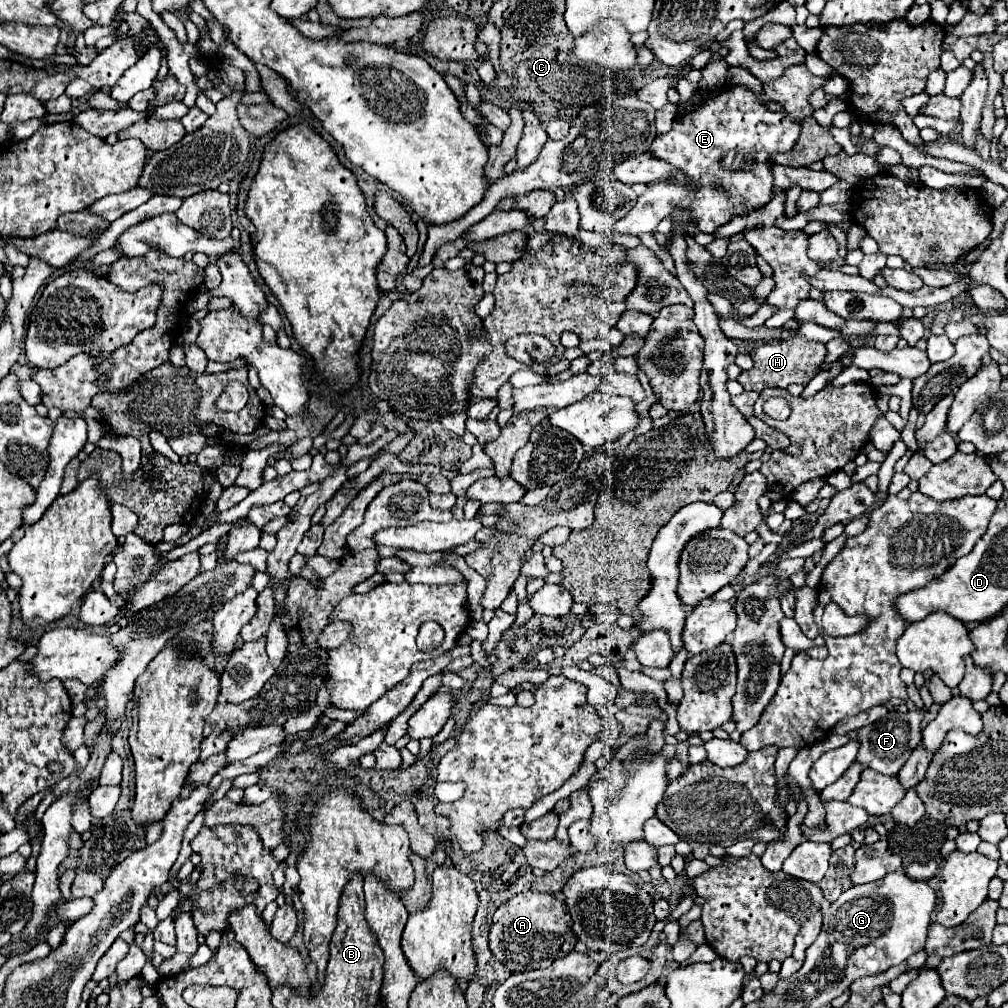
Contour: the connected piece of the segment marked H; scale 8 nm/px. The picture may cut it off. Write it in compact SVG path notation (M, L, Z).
M791 335L779 341L759 341L751 349L755 367L751 371L741 371L737 381L743 385L745 391L757 391L757 393L761 393L767 387L789 387L791 383L805 385L809 377L813 377L817 367L823 363L825 355L827 355L825 343L809 341L803 335Z

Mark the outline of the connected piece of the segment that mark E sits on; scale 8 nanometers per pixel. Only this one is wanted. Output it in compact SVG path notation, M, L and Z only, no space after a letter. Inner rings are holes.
M801 63L787 67L779 79L763 83L761 97L745 85L725 87L715 97L707 99L697 111L675 117L671 131L657 135L649 153L683 171L695 191L689 191L675 177L653 181L615 229L629 235L655 231L661 219L669 217L675 209L681 209L693 215L703 233L715 233L735 215L745 215L751 209L765 207L775 189L771 155L787 153L795 147L801 133L801 121L811 117L815 111L809 97L815 89L823 87L825 81L827 77L813 75L807 65ZM767 103L781 105L781 111L771 113Z

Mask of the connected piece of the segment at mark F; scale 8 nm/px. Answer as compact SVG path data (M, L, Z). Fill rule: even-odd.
M891 711L889 715L885 715L883 719L861 727L857 731L857 741L859 741L859 753L857 753L857 761L863 767L871 767L883 775L897 775L901 765L909 759L911 751L917 747L917 743L921 741L921 719L923 719L923 711L907 711L907 713L895 713Z

